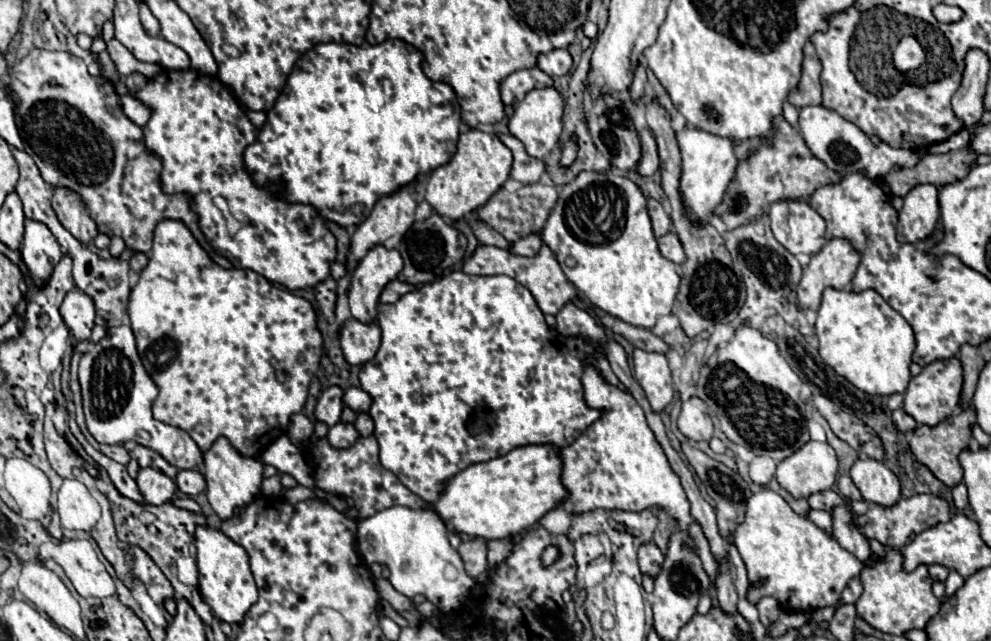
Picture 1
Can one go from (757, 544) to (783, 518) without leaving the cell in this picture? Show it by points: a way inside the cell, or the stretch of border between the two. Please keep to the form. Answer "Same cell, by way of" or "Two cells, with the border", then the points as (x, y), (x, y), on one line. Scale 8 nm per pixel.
Same cell, by way of (780, 542)

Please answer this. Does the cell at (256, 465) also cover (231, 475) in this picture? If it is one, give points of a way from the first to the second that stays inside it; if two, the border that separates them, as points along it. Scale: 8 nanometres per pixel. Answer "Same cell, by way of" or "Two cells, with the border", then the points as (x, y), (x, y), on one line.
Same cell, by way of (239, 481)

